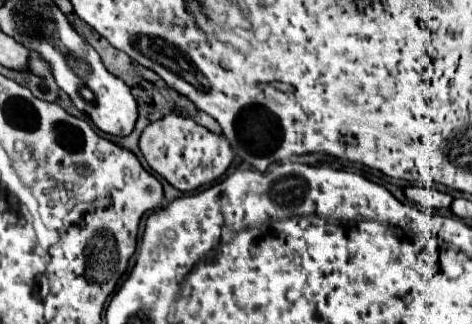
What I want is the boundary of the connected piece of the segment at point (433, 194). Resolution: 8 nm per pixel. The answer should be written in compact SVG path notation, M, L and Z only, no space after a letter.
M405 187L405 197L413 203L417 203L423 209L441 209L441 207L449 207L453 197L449 193L441 193L437 189L427 189L427 187Z

